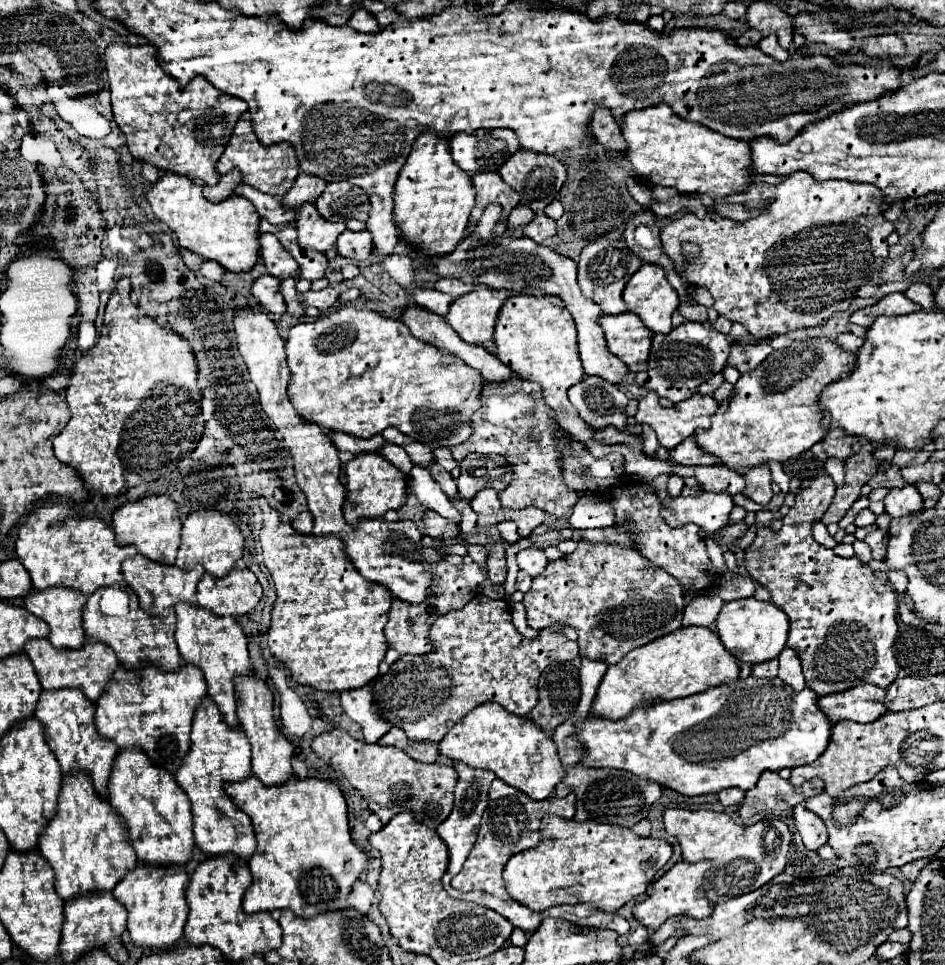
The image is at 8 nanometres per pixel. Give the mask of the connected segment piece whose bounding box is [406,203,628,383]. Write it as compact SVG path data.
M490 203L484 209L474 231L470 235L466 235L456 245L456 249L452 253L428 257L424 251L420 251L412 245L406 245L408 247L406 253L416 263L424 265L428 271L432 271L440 277L456 277L462 283L468 283L474 287L486 285L492 289L508 289L512 293L558 295L576 321L580 359L582 359L586 375L598 375L610 383L620 383L624 379L624 373L628 371L628 367L614 353L610 353L610 349L606 347L606 339L602 335L602 329L596 323L602 309L598 307L598 303L594 303L582 295L582 291L576 283L576 261L556 253L550 247L538 245L532 239L514 237L514 233L510 233L510 237L494 237L494 227L500 223L500 217L502 217L502 207L498 203Z

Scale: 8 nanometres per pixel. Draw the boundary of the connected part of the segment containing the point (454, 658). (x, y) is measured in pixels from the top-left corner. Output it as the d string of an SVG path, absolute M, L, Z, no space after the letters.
M478 593L462 609L450 611L434 621L430 629L430 641L434 643L434 651L424 655L402 655L396 663L390 665L390 669L396 671L374 679L374 705L388 723L404 729L412 741L430 743L440 741L458 719L462 719L470 709L486 701L500 703L506 711L526 717L538 703L538 677L544 671L544 667L552 661L570 661L578 657L578 643L570 641L562 633L562 629L562 623L554 623L542 629L538 637L528 639L520 635L514 627L510 607L504 599L490 599Z

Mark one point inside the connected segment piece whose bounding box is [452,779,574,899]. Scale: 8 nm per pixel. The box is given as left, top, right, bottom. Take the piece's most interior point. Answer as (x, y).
(510, 823)

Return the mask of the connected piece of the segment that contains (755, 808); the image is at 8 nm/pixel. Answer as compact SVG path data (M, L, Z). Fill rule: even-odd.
M764 771L760 775L756 787L746 791L744 801L738 807L738 813L742 819L750 819L762 811L792 809L798 803L802 803L822 791L824 791L824 783L818 777L806 781L800 787L794 787L792 783L782 779L778 773Z

